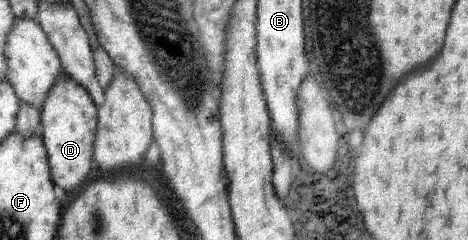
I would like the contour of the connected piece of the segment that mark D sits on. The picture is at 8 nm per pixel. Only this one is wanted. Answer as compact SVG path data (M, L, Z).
M59 74L55 84L45 96L40 110L41 126L51 180L67 194L77 190L93 170L93 142L97 132L97 105L83 86L79 86L69 74Z

